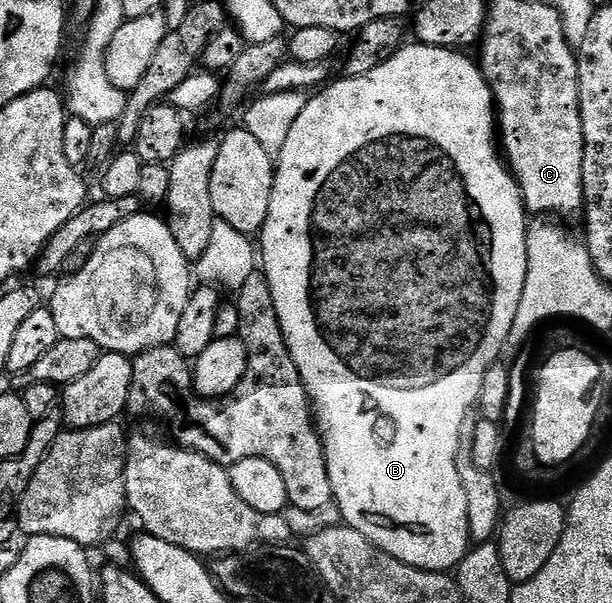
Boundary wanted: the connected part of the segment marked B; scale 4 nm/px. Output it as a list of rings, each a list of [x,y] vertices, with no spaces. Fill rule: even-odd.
[[[408,42],[393,56],[381,62],[374,70],[370,70],[370,74],[348,76],[343,78],[344,80],[336,78],[323,90],[317,91],[309,99],[302,114],[298,114],[298,122],[294,122],[290,134],[286,137],[286,146],[282,146],[280,155],[275,161],[276,177],[270,198],[270,214],[266,214],[266,222],[258,236],[258,248],[262,253],[262,271],[268,277],[269,288],[273,292],[276,317],[280,319],[284,340],[288,343],[294,366],[298,366],[300,380],[308,392],[310,407],[314,413],[314,423],[319,431],[320,440],[324,443],[324,457],[330,474],[332,498],[340,508],[343,523],[349,528],[358,530],[358,534],[365,536],[371,544],[381,548],[394,559],[400,560],[403,564],[420,568],[423,572],[448,572],[455,569],[470,550],[468,519],[466,518],[466,493],[462,490],[462,481],[458,478],[458,466],[454,466],[454,454],[458,454],[458,438],[462,418],[465,417],[468,410],[477,407],[482,382],[486,378],[486,370],[490,370],[490,366],[501,359],[500,351],[508,344],[508,335],[514,326],[518,306],[522,302],[522,290],[526,286],[526,266],[528,265],[530,224],[529,221],[524,221],[526,209],[524,200],[520,196],[520,187],[516,185],[515,176],[502,163],[501,157],[498,155],[497,145],[494,143],[494,133],[498,128],[498,120],[494,115],[492,91],[488,89],[488,84],[484,81],[484,74],[480,70],[479,63],[473,57],[471,60],[470,57],[463,56],[462,53],[463,51],[451,48],[435,48],[429,44]]]

